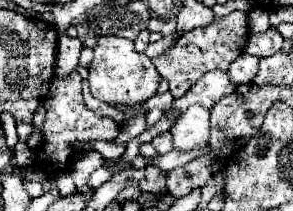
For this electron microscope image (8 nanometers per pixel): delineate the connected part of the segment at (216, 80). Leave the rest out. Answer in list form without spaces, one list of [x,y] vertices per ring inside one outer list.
[[[207,72],[207,76],[203,76],[195,84],[195,88],[191,88],[183,98],[175,100],[169,110],[165,110],[165,116],[171,114],[173,108],[177,108],[179,112],[185,112],[191,104],[203,104],[205,108],[213,108],[223,96],[235,92],[237,86],[239,84],[231,84],[231,78],[227,76],[227,72]]]

